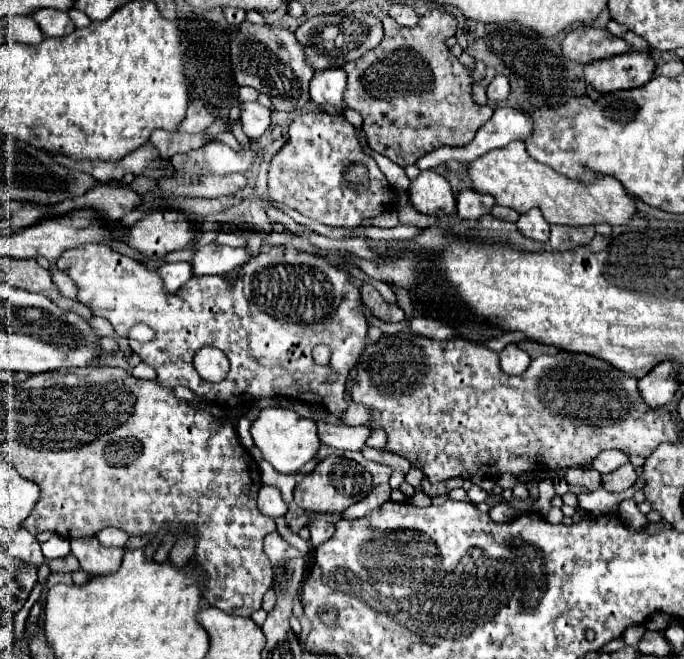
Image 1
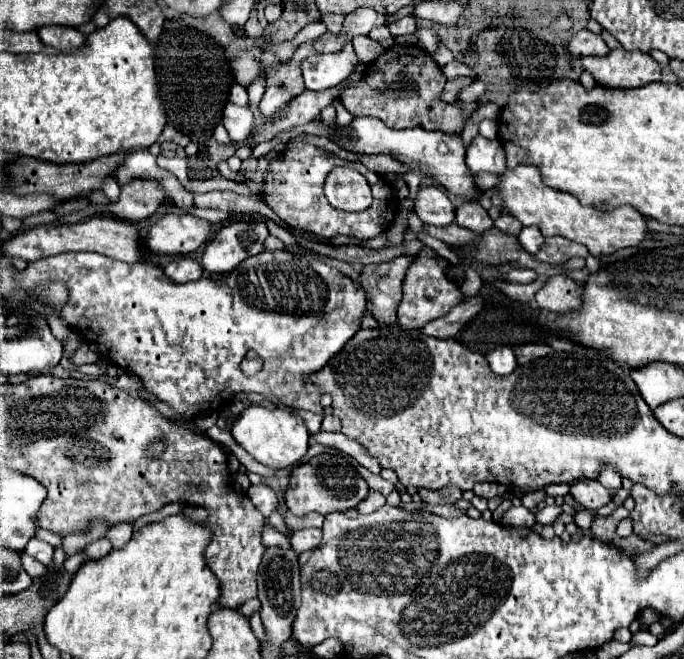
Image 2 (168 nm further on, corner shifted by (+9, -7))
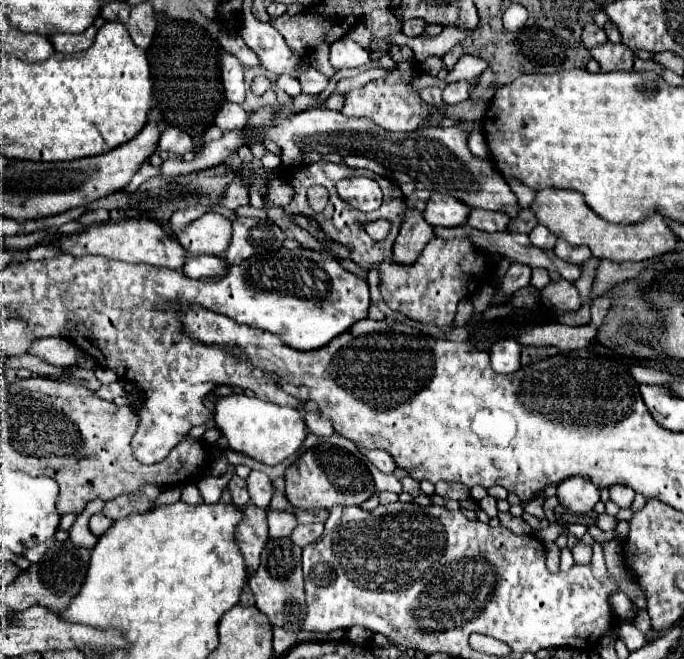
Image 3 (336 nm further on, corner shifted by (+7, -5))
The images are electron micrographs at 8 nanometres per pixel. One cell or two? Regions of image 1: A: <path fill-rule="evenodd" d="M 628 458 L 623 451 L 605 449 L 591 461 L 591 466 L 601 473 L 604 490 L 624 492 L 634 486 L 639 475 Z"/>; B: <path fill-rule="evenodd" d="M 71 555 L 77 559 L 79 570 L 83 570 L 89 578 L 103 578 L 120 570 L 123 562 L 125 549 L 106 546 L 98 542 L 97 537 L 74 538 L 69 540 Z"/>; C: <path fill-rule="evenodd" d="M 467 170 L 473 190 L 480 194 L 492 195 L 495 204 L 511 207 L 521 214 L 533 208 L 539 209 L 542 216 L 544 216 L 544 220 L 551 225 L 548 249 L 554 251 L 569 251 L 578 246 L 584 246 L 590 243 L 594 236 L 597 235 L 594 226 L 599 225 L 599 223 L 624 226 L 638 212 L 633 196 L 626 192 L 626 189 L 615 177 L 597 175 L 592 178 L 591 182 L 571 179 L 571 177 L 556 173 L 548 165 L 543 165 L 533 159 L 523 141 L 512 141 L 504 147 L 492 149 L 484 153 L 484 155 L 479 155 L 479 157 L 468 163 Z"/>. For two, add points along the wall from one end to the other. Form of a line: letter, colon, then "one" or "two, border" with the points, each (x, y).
A: two, border (628, 461), (614, 470), (601, 475)
B: one
C: two, border (551, 226), (553, 224), (573, 226), (591, 224), (593, 226)

